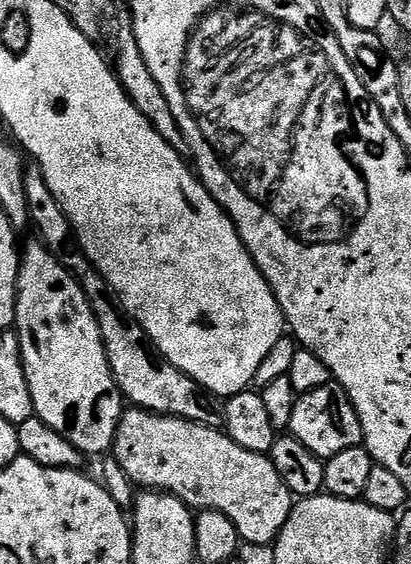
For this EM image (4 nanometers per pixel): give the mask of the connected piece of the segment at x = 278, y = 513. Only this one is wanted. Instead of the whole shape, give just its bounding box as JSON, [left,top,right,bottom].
[110,408,294,545]

